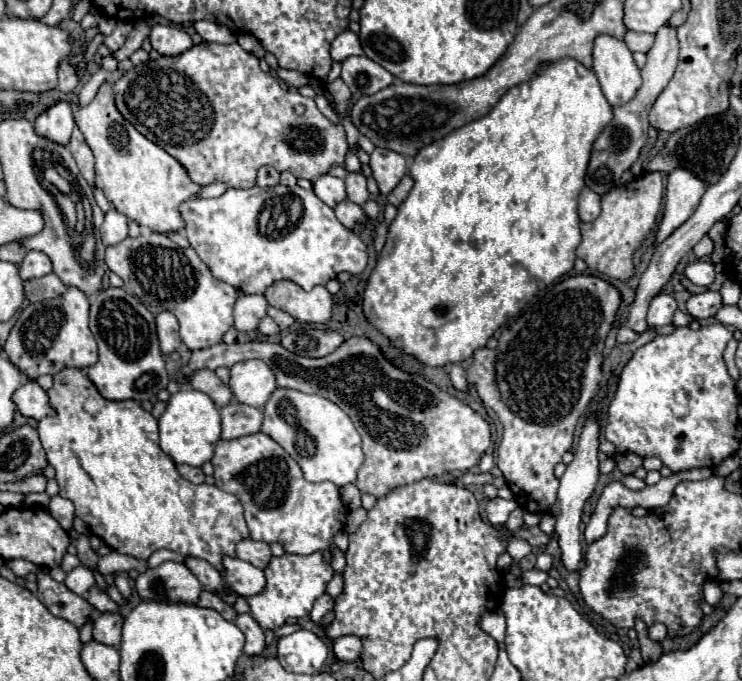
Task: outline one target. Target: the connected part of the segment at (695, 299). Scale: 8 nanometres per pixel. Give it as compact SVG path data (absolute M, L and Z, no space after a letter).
M706 291L706 293L700 293L700 295L692 295L686 303L686 311L694 319L708 319L720 307L722 307L722 299L720 299L720 293L716 293L716 291Z

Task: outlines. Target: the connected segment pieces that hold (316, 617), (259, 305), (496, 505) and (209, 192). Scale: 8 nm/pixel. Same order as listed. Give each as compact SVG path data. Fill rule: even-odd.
M324 593L324 595L320 595L320 597L314 601L314 607L312 607L312 611L310 611L310 619L312 619L318 627L322 627L322 619L324 619L324 615L330 613L330 611L334 611L334 599L332 599L328 593Z
M240 295L234 305L234 327L238 331L254 331L262 317L266 317L268 301L264 295Z
M500 497L490 499L488 505L486 505L486 517L492 525L504 525L514 507L518 507L518 503L514 499L512 501L506 501L506 499L500 499Z
M212 183L212 185L202 187L200 193L198 193L198 197L218 197L218 195L222 195L226 189L228 189L228 187L226 187L224 183Z

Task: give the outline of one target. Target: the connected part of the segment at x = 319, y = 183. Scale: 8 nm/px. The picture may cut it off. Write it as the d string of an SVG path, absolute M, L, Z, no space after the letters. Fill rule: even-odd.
M322 175L314 181L314 193L328 205L336 207L340 201L344 201L344 181L332 175Z

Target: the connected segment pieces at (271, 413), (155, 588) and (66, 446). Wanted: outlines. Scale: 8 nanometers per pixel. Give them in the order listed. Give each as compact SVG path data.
M278 387L272 393L272 397L268 399L268 403L264 405L262 431L268 433L268 437L272 437L278 445L282 445L286 449L286 453L302 467L306 481L314 481L314 483L332 481L336 487L344 487L344 485L356 481L356 471L364 461L364 453L360 447L360 435L358 435L356 427L352 425L350 417L336 403L328 401L326 397Z
M166 561L154 569L140 573L140 577L136 579L136 591L146 599L168 597L172 601L196 603L202 585L184 563Z
M64 367L52 377L52 387L46 391L56 415L38 421L38 435L48 457L48 465L56 469L60 497L66 497L76 507L80 517L94 535L124 555L148 559L156 549L170 549L180 555L200 557L222 571L222 557L234 555L238 541L248 537L248 527L242 515L242 503L236 495L218 489L216 485L192 485L180 477L176 463L158 447L158 421L140 407L138 401L108 401L104 399L88 375L78 367Z

